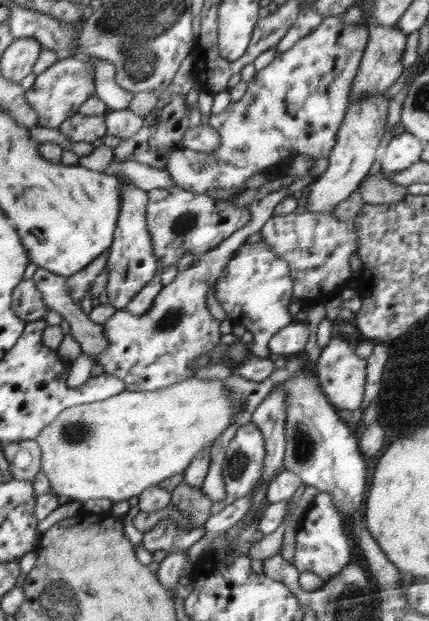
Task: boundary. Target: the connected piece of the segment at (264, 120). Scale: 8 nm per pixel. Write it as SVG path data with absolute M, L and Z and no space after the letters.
M342 16L326 17L322 21L321 26L311 34L303 37L290 50L277 54L270 64L258 71L248 82L242 100L230 103L221 114L210 116L209 125L220 134L220 146L214 152L189 152L185 148L172 152L165 168L176 181L176 186L206 194L216 201L230 201L237 196L238 189L246 190L246 180L250 176L268 171L268 167L280 165L286 168L298 154L308 154L316 160L331 154L350 107L352 87L363 62L369 33L366 26L344 25Z

